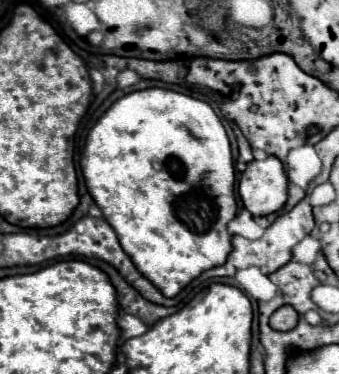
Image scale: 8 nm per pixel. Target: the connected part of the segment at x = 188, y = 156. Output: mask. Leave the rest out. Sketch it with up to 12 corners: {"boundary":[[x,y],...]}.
{"boundary":[[168,88],[118,98],[80,160],[166,298],[232,252],[226,130]]}

